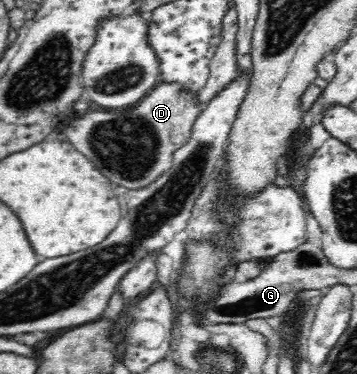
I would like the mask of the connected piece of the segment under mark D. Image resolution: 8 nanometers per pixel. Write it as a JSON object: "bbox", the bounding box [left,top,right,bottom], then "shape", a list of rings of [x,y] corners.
{"bbox":[64,81,202,190],"shape":[[[161,81],[136,105],[124,110],[104,112],[88,111],[81,119],[76,118],[64,130],[68,140],[78,152],[88,156],[92,164],[112,180],[113,184],[138,190],[152,184],[158,177],[173,167],[173,154],[186,144],[192,134],[193,124],[202,107],[194,103],[196,94],[186,93],[180,83],[162,83]]]}

